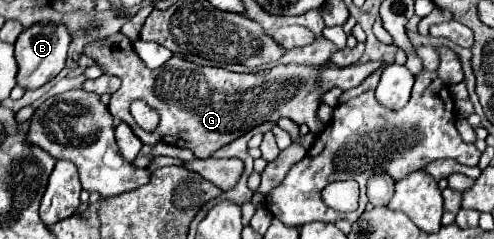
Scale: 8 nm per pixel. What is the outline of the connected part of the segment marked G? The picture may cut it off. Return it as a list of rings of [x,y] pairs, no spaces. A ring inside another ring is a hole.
[[[117,33],[85,45],[83,51],[91,57],[103,73],[121,77],[121,87],[116,91],[108,104],[109,111],[115,119],[125,121],[133,133],[145,143],[155,145],[159,141],[187,147],[197,157],[211,157],[217,149],[241,137],[249,129],[265,123],[279,121],[281,117],[293,119],[295,123],[307,123],[311,133],[319,135],[323,123],[317,119],[317,107],[321,103],[323,89],[339,87],[343,91],[353,89],[363,83],[373,71],[383,69],[385,63],[359,63],[349,67],[307,67],[307,65],[275,65],[257,73],[231,73],[221,67],[201,67],[193,65],[187,59],[173,55],[165,65],[149,71],[137,51],[133,51],[131,39],[123,33]],[[141,99],[159,115],[159,125],[155,131],[145,131],[133,119],[129,105]]]

